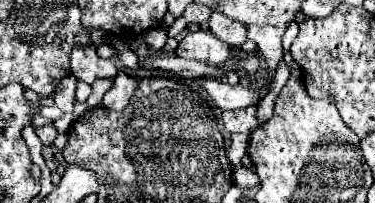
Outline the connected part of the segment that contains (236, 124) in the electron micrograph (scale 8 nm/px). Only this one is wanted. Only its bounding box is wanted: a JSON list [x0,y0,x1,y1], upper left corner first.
[223,106,257,134]

